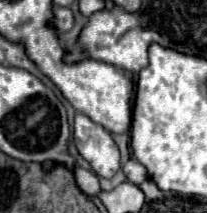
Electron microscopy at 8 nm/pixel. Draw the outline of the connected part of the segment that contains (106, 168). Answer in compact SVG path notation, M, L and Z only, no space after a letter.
M77 113L73 123L75 149L77 153L93 167L99 177L113 177L119 169L119 149L111 137L111 133L93 123L87 115Z

